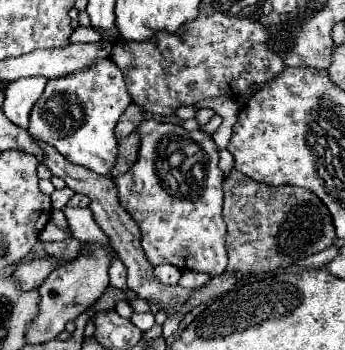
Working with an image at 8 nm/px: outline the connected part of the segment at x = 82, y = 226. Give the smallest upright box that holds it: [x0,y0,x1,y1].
[62,207,110,247]

